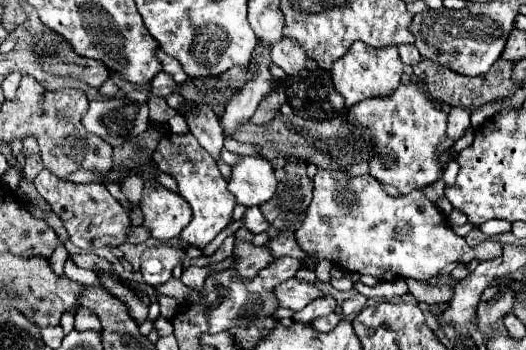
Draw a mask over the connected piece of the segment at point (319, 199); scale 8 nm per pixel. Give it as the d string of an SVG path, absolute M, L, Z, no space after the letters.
M319 171L313 179L313 201L307 209L307 217L301 229L295 233L297 243L307 251L309 257L327 259L333 265L359 275L371 275L379 281L394 281L398 277L413 277L419 281L431 279L445 265L466 259L466 264L477 259L495 259L501 255L501 245L495 241L483 241L475 249L467 245L463 237L457 237L447 225L441 211L425 199L423 191L411 191L409 195L391 197L381 189L381 183L371 175L347 177L341 171Z

